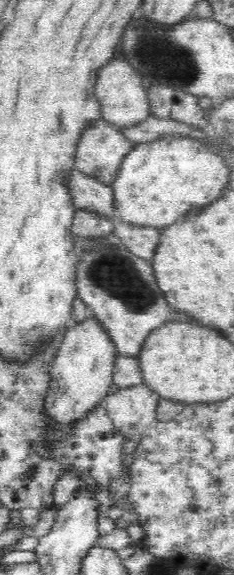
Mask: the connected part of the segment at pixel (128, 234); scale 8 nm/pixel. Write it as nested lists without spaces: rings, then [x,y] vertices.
[[[123,222],[115,223],[113,233],[123,241],[123,244],[135,256],[150,262],[155,254],[155,248],[159,244],[159,236],[161,236],[161,230],[157,230],[152,226],[133,225]]]

